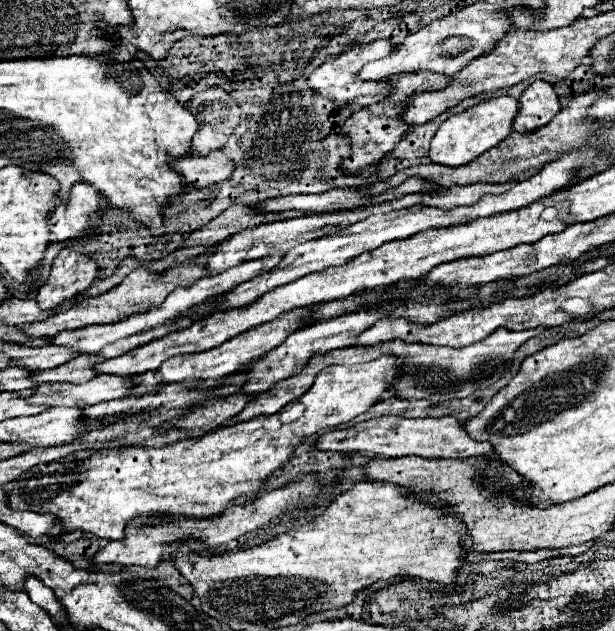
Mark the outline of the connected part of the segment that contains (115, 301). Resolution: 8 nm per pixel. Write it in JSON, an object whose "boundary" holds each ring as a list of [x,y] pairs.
{"boundary":[[[181,264],[163,274],[153,274],[141,266],[135,272],[131,272],[117,288],[113,288],[97,298],[83,298],[79,302],[73,302],[67,308],[59,310],[57,314],[49,316],[47,320],[27,324],[21,330],[33,338],[51,338],[61,330],[77,330],[77,328],[91,326],[91,324],[111,324],[111,322],[123,320],[125,316],[131,316],[133,312],[145,312],[145,308],[157,308],[157,304],[161,304],[161,300],[165,300],[165,296],[169,296],[169,292],[173,292],[173,288],[185,288],[185,284],[193,284],[193,280],[199,280],[201,276],[207,276],[205,264],[201,264],[201,266]]]}

